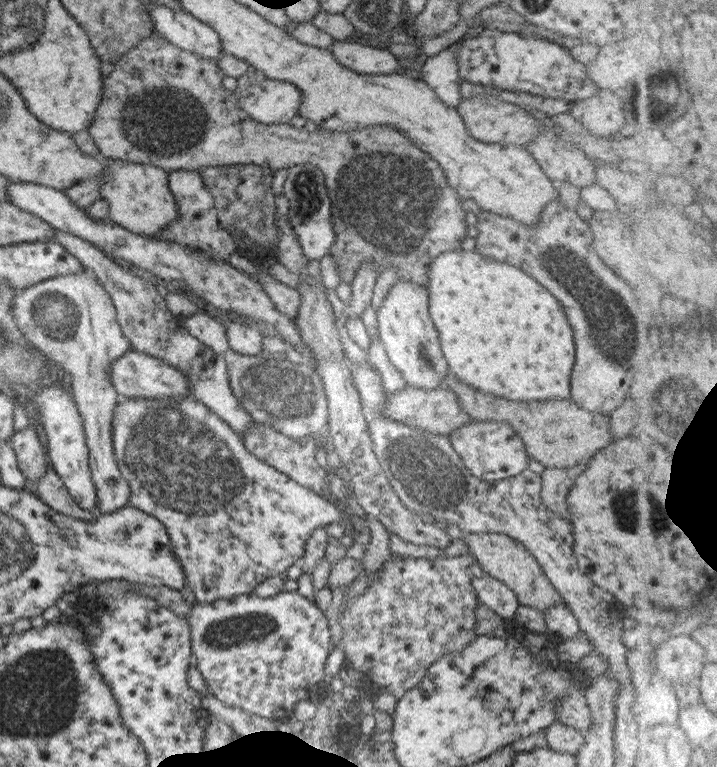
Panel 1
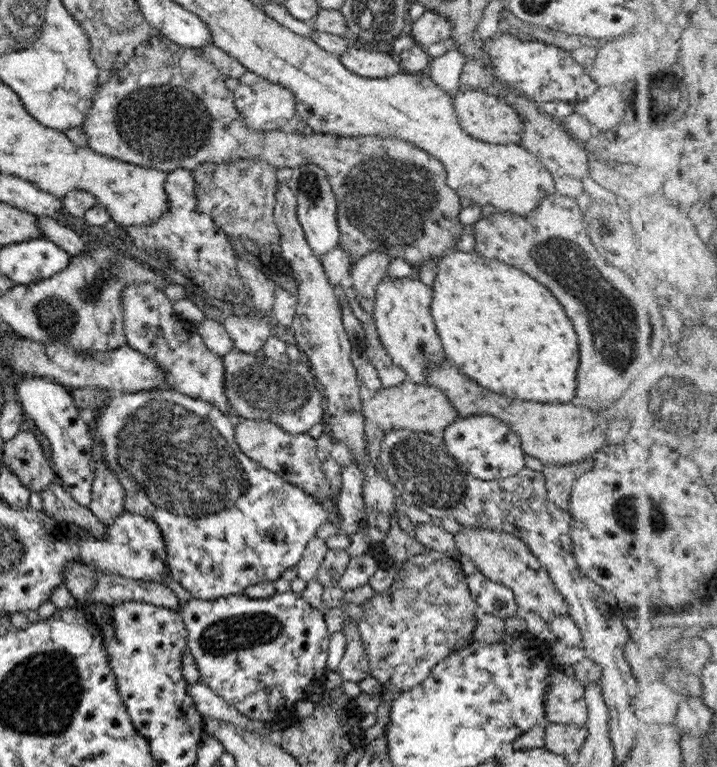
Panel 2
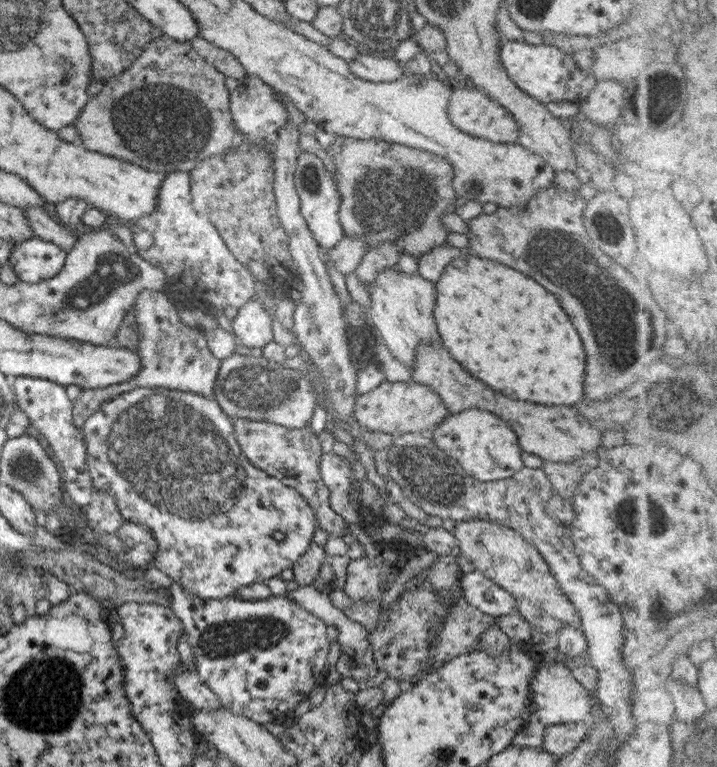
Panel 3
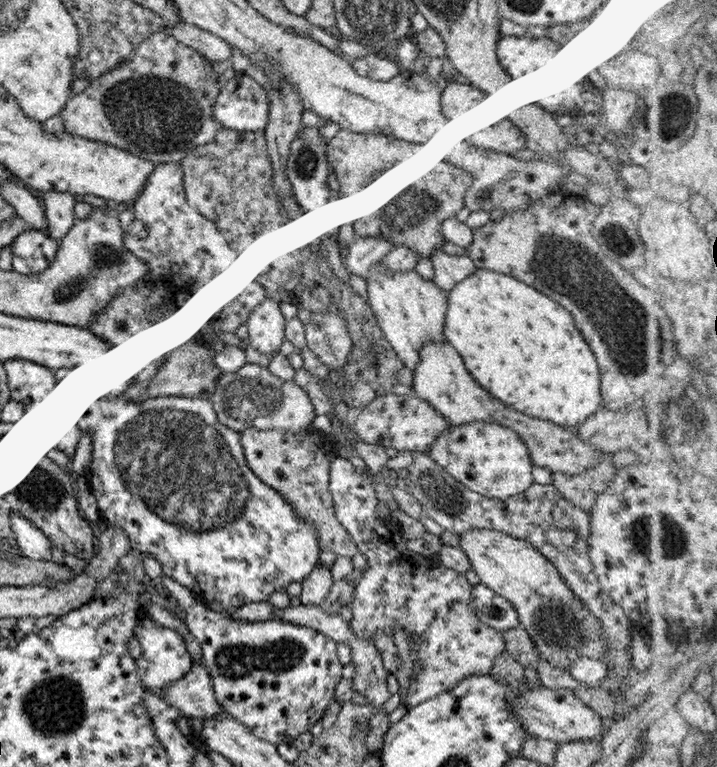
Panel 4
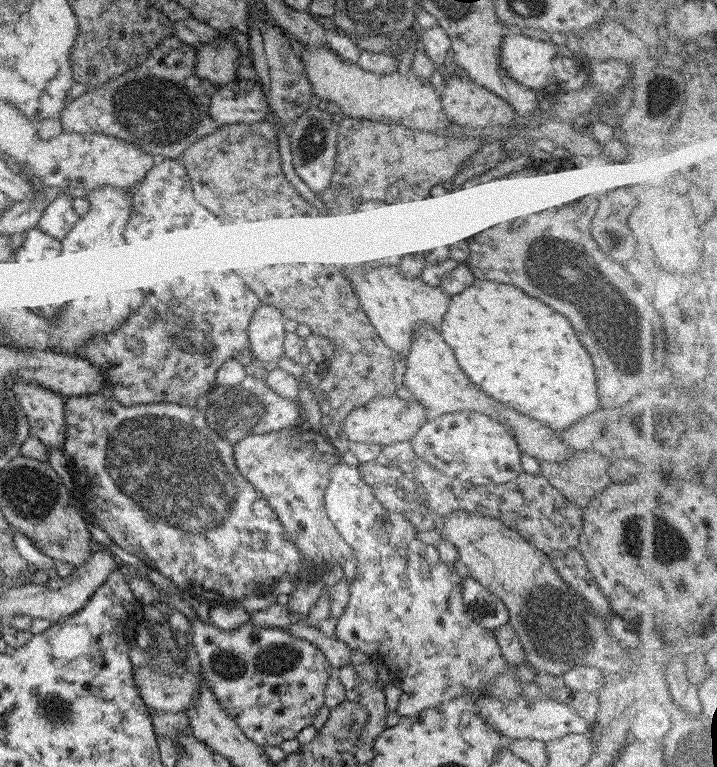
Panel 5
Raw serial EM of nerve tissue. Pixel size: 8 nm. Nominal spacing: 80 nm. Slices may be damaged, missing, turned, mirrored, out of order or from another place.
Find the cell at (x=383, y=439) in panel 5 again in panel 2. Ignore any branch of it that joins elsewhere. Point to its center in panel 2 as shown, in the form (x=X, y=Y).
(x=421, y=408)

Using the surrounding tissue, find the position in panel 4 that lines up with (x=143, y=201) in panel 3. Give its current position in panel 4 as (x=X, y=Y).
(x=135, y=190)

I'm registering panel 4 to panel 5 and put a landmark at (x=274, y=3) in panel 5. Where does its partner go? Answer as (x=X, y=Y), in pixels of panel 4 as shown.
(x=271, y=10)

